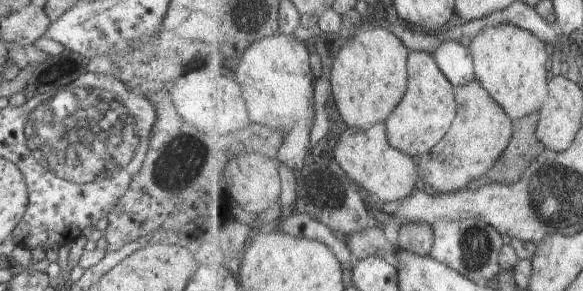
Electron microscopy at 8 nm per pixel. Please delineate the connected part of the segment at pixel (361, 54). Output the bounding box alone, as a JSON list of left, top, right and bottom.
[332,27,412,128]

